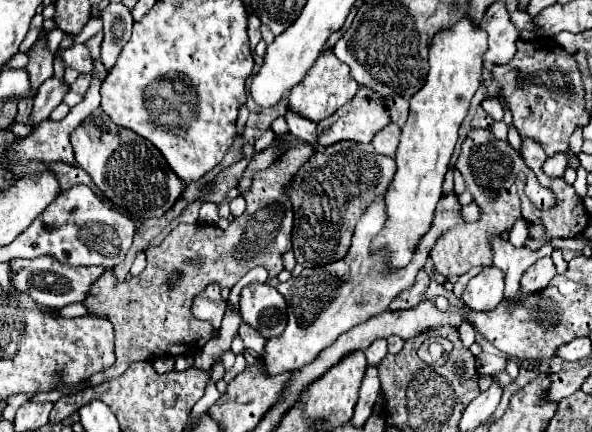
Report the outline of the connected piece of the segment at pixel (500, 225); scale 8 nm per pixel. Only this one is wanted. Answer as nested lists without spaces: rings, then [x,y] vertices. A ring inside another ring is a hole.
[[[471,130],[469,132],[467,140],[463,142],[463,148],[461,148],[455,168],[463,174],[465,186],[467,186],[469,194],[473,196],[473,202],[481,208],[481,218],[471,224],[457,224],[457,226],[449,228],[447,232],[441,234],[441,238],[433,246],[431,260],[435,262],[437,272],[441,272],[447,278],[461,276],[469,268],[475,268],[475,266],[485,268],[491,264],[491,260],[493,260],[493,250],[491,250],[491,242],[489,242],[491,236],[509,232],[513,228],[513,224],[517,222],[517,218],[521,218],[521,208],[519,208],[517,192],[515,192],[517,172],[527,174],[525,194],[535,204],[535,208],[543,210],[543,208],[551,208],[555,204],[551,190],[543,188],[537,182],[535,174],[527,168],[521,154],[515,152],[507,140],[495,139],[491,130]]]

